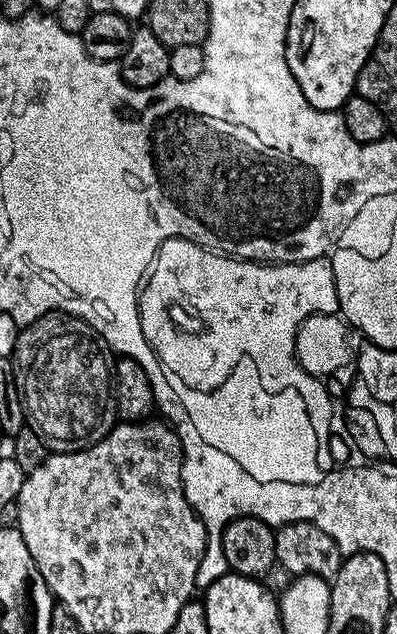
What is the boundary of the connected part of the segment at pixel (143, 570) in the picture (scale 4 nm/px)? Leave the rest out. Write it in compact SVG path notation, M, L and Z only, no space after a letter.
M145 418L118 422L110 434L106 434L106 438L94 442L81 452L53 452L44 459L42 466L38 466L38 470L25 475L22 494L18 494L16 499L16 523L26 542L26 550L30 550L30 558L34 558L38 566L38 574L42 574L46 586L52 591L53 601L60 596L184 596L187 600L193 599L197 591L198 562L202 562L208 545L208 531L184 493L183 465L184 451L172 425L160 418Z

